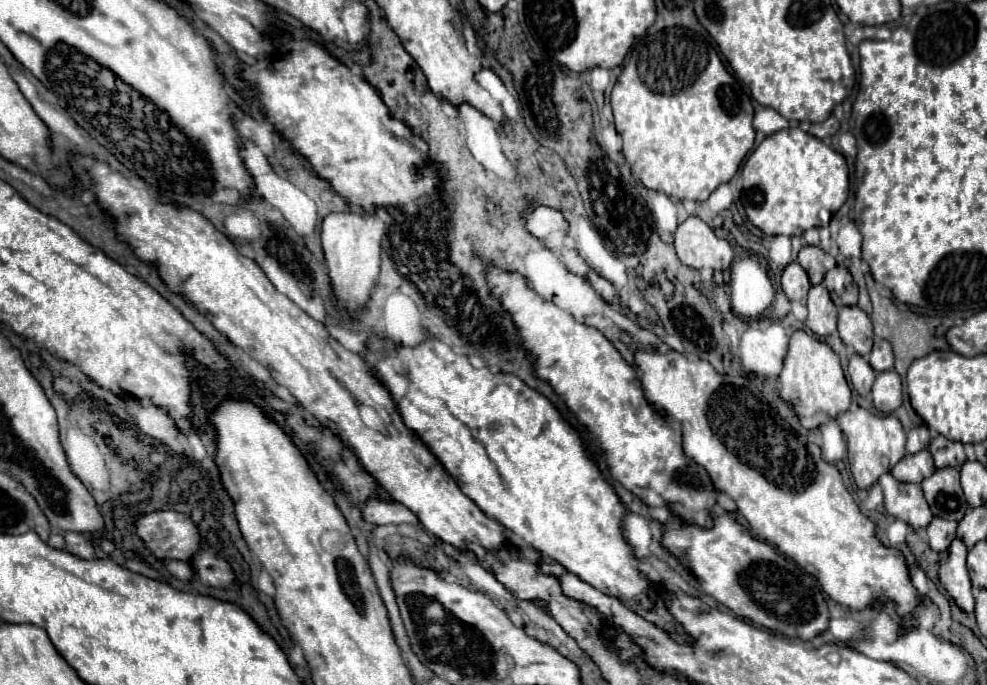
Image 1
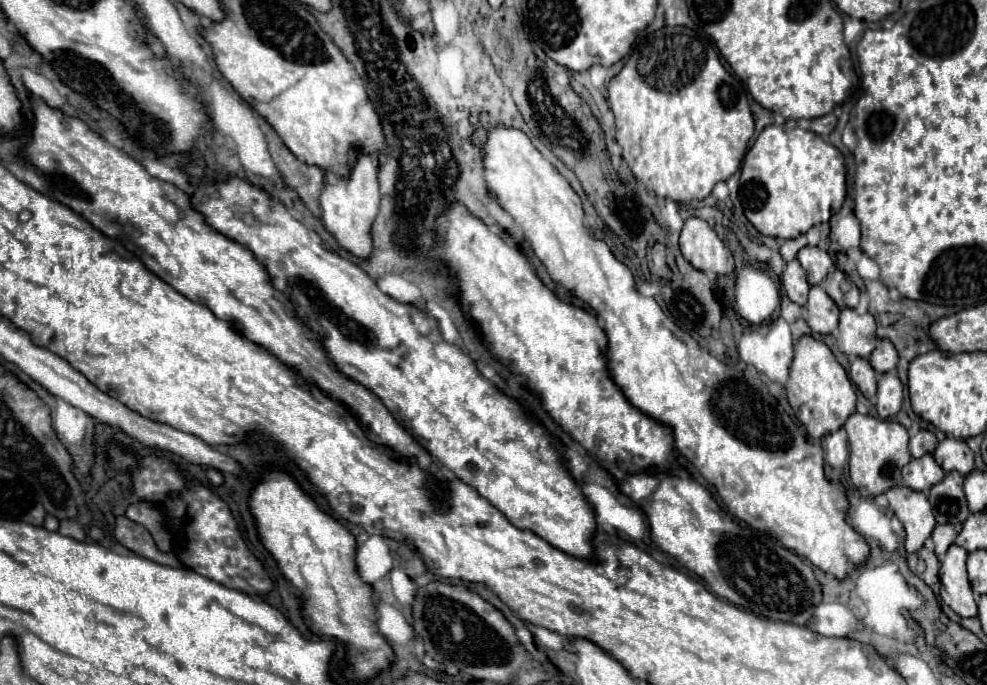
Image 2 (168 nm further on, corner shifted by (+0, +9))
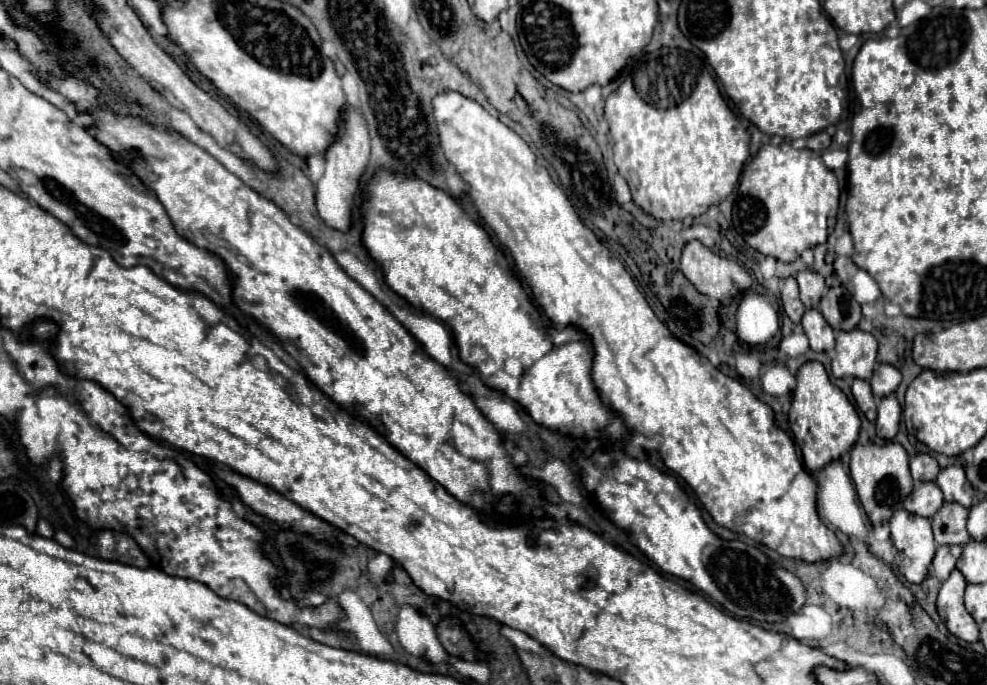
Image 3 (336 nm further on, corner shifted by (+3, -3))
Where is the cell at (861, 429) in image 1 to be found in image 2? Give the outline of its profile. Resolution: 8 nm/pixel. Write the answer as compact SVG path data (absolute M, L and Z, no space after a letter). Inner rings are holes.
M853 413L845 421L845 431L849 437L849 475L853 485L859 489L863 497L873 497L885 493L889 485L901 483L901 465L911 461L911 453L907 449L909 433L907 429L891 419L877 419L871 415Z

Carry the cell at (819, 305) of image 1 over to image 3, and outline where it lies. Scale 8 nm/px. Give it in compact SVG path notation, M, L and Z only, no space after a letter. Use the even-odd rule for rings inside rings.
M808 309L802 317L802 329L810 339L812 351L832 351L834 349L834 331L826 325L826 319L818 309Z

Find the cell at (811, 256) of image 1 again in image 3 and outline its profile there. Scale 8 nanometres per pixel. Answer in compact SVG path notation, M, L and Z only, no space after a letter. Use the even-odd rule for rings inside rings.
M800 271L796 275L796 281L800 285L800 299L806 309L816 309L820 305L822 295L826 293L824 277L814 271Z

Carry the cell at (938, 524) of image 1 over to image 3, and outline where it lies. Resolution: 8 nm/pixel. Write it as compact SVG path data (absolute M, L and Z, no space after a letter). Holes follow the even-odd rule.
M944 545L944 547L938 547L936 551L936 557L932 561L932 567L934 567L934 577L938 581L946 581L948 575L954 571L956 567L956 561L962 553L962 547L960 545Z

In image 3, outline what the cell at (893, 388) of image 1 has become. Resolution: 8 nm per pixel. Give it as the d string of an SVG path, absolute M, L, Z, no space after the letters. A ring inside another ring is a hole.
M894 395L884 397L878 405L878 419L876 419L876 435L890 441L898 433L900 427L900 405Z

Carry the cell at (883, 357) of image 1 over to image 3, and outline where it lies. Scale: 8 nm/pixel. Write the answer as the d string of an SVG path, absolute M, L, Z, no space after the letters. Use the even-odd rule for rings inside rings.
M876 365L874 375L870 379L870 387L872 387L872 393L876 395L876 399L882 399L882 397L892 395L898 389L900 381L902 381L902 375L900 375L900 371L896 367Z

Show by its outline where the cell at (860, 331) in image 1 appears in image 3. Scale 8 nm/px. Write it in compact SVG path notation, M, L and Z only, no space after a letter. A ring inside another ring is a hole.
M860 329L836 335L836 357L832 359L832 375L836 379L854 377L870 379L876 367L878 341Z

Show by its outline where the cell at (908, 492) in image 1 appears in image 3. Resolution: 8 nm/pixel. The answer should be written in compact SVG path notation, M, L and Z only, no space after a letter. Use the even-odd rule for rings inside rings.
M900 509L890 521L890 535L894 547L898 549L896 565L900 573L910 583L920 585L928 577L930 563L936 553L930 521Z

